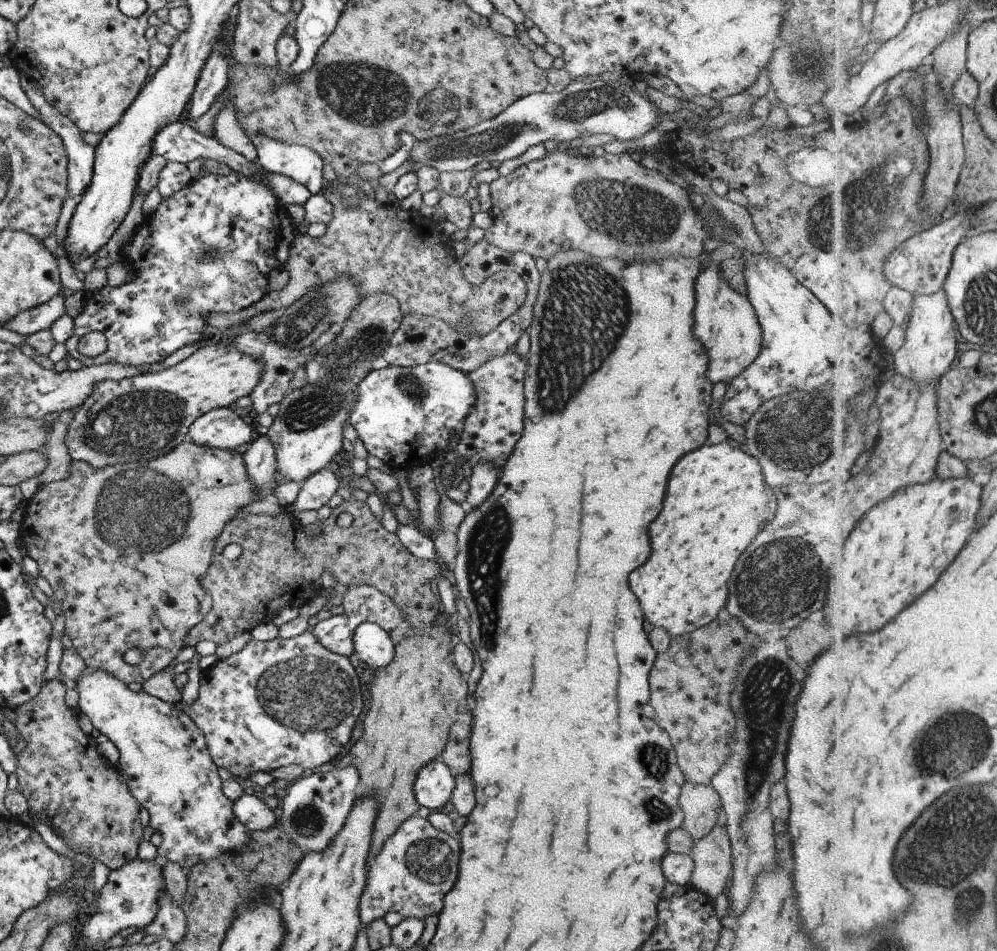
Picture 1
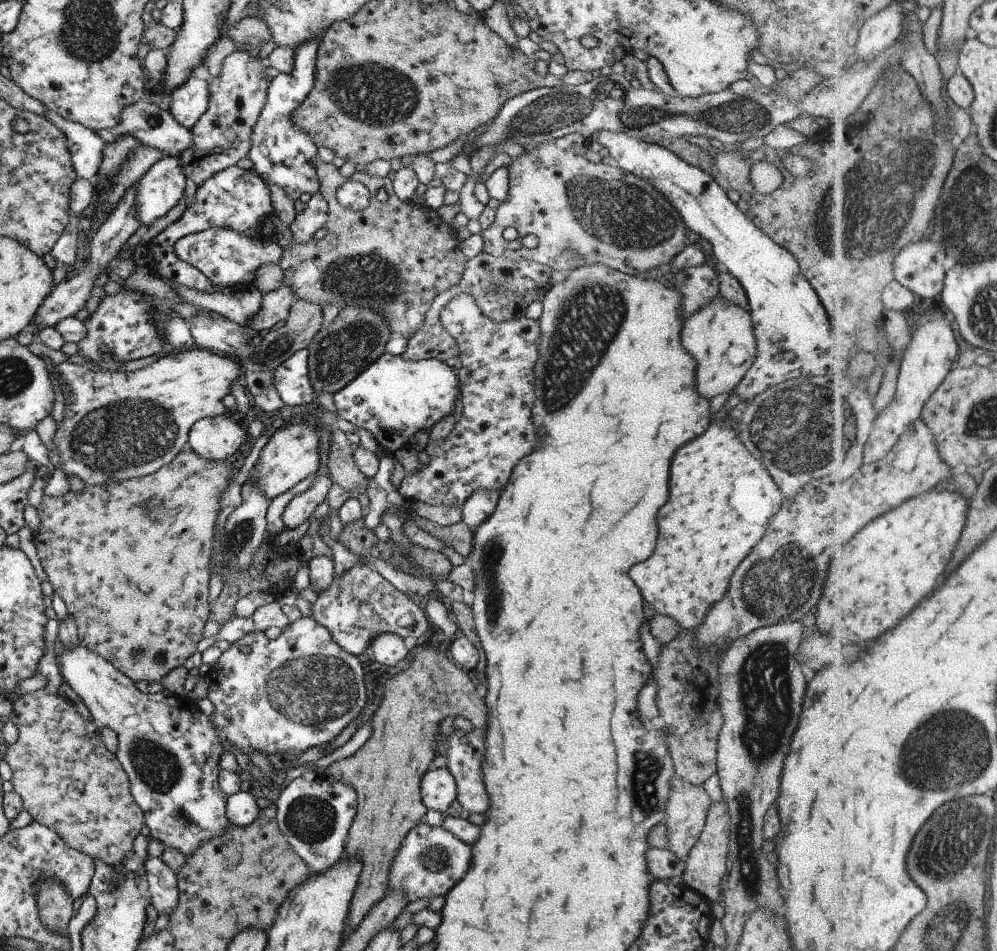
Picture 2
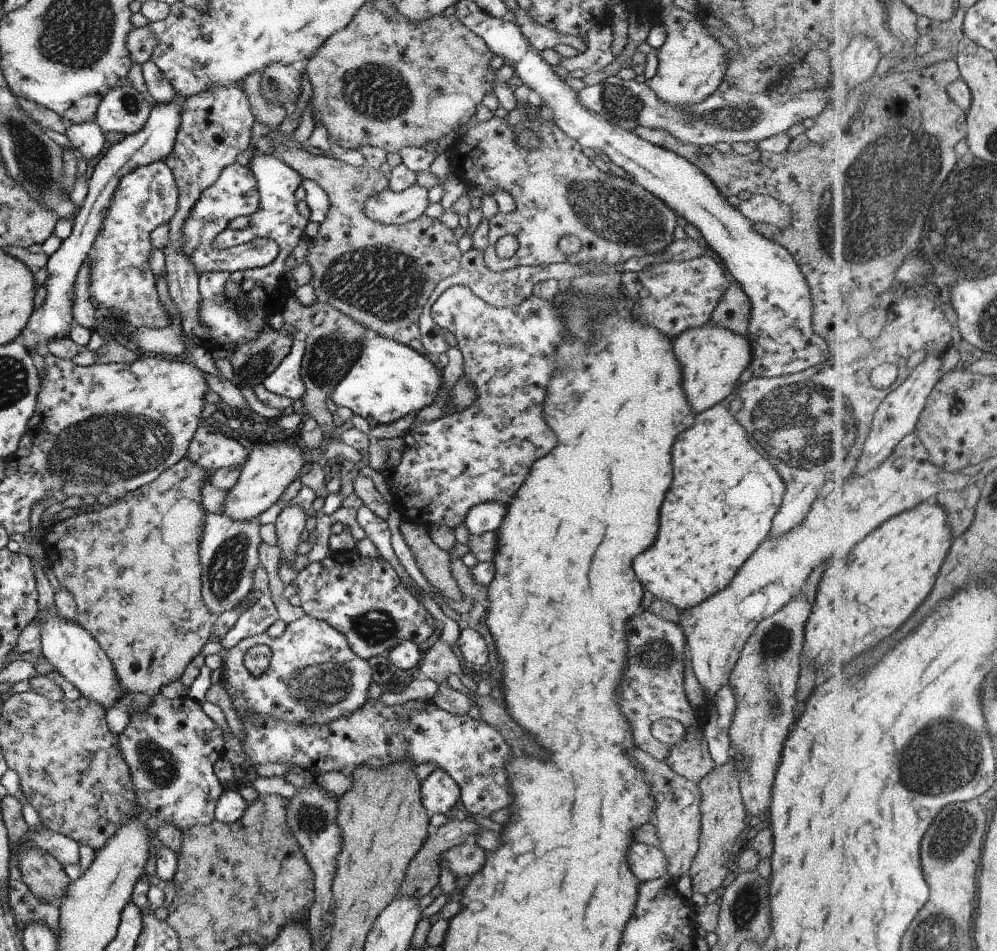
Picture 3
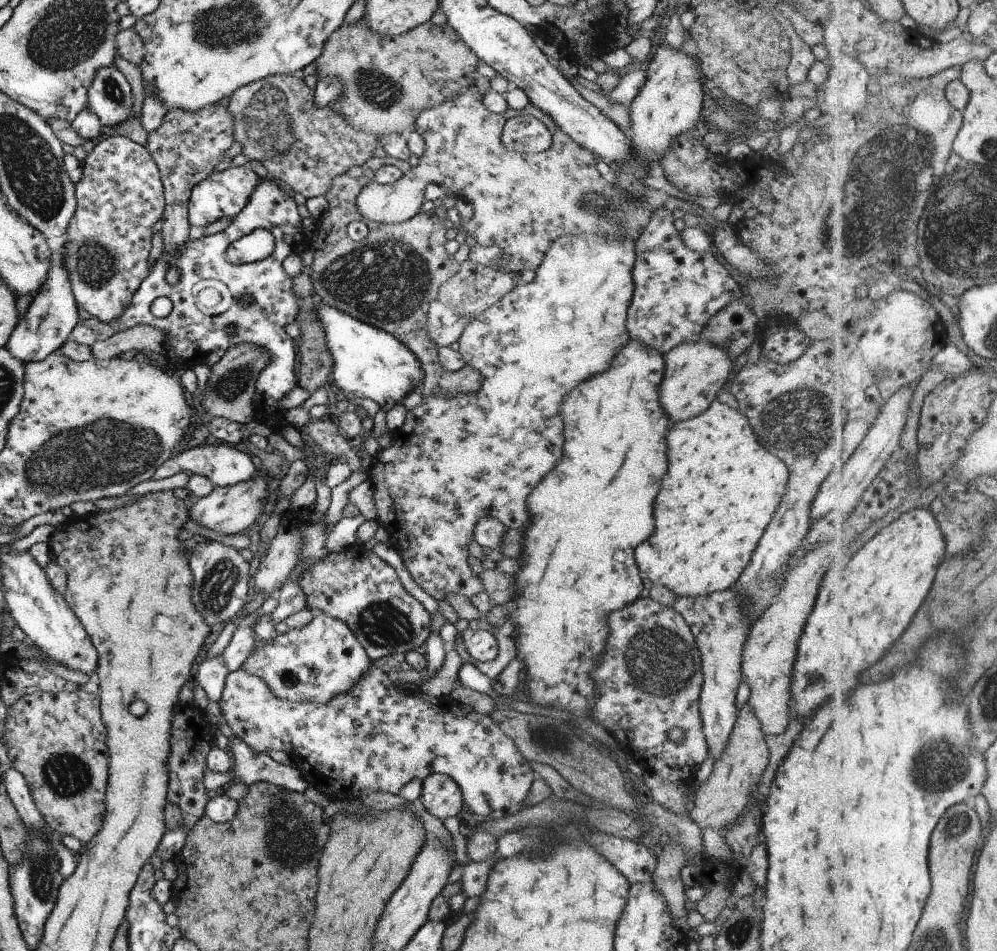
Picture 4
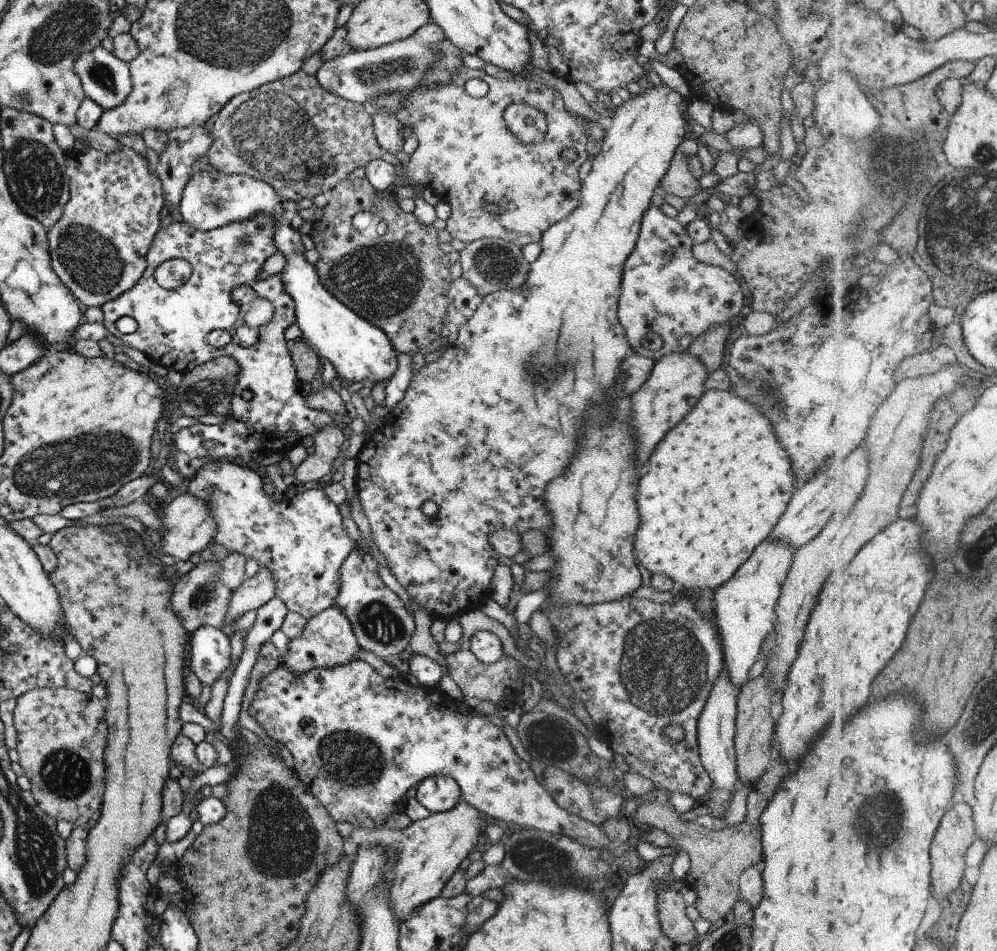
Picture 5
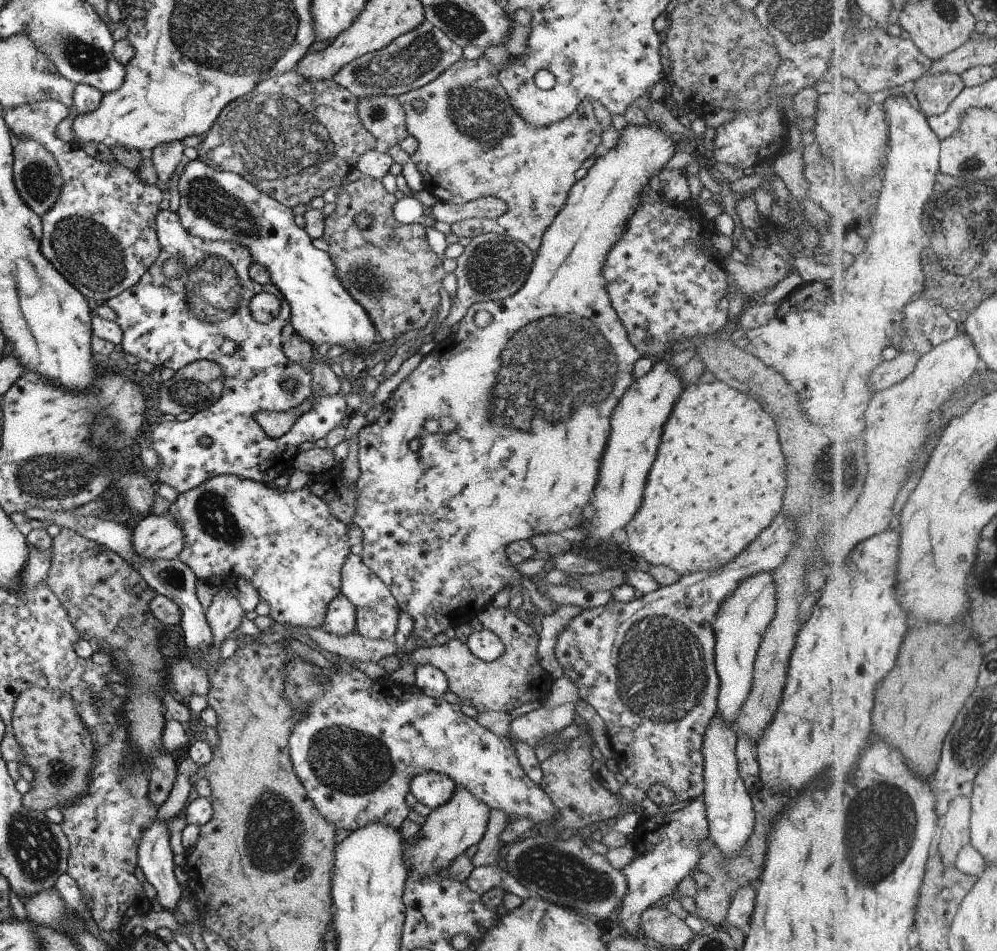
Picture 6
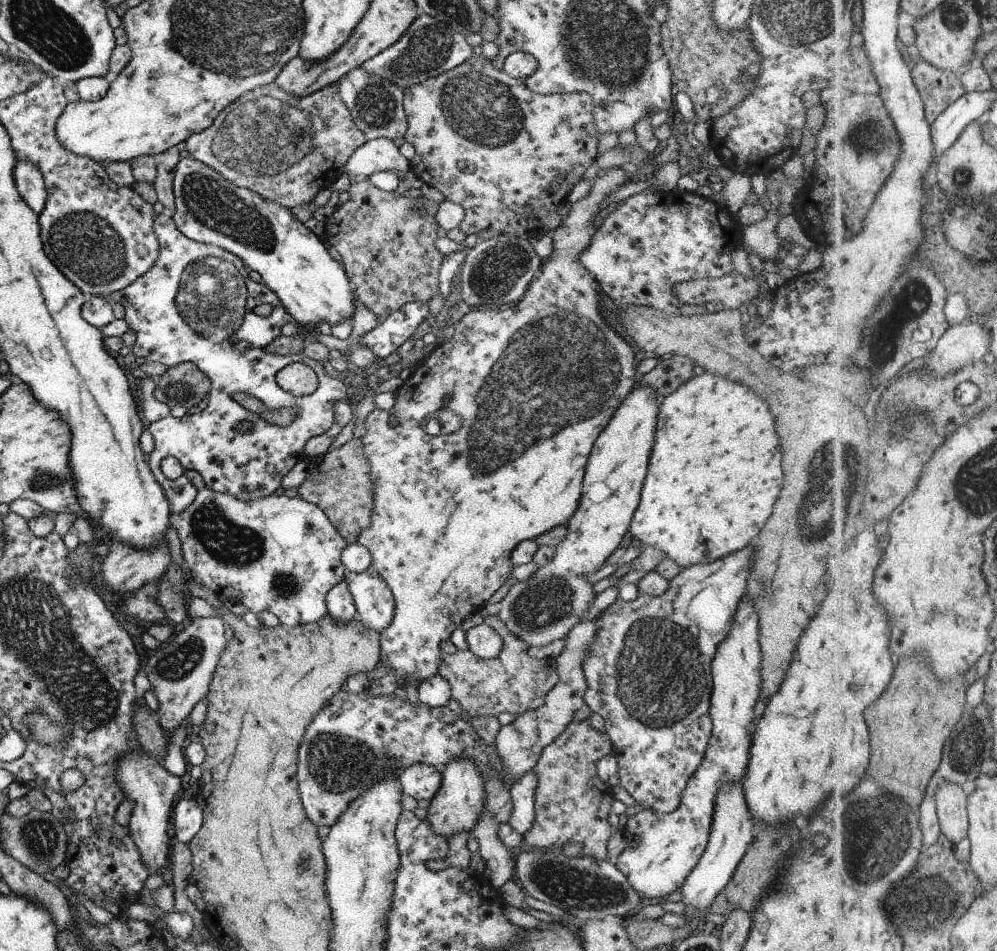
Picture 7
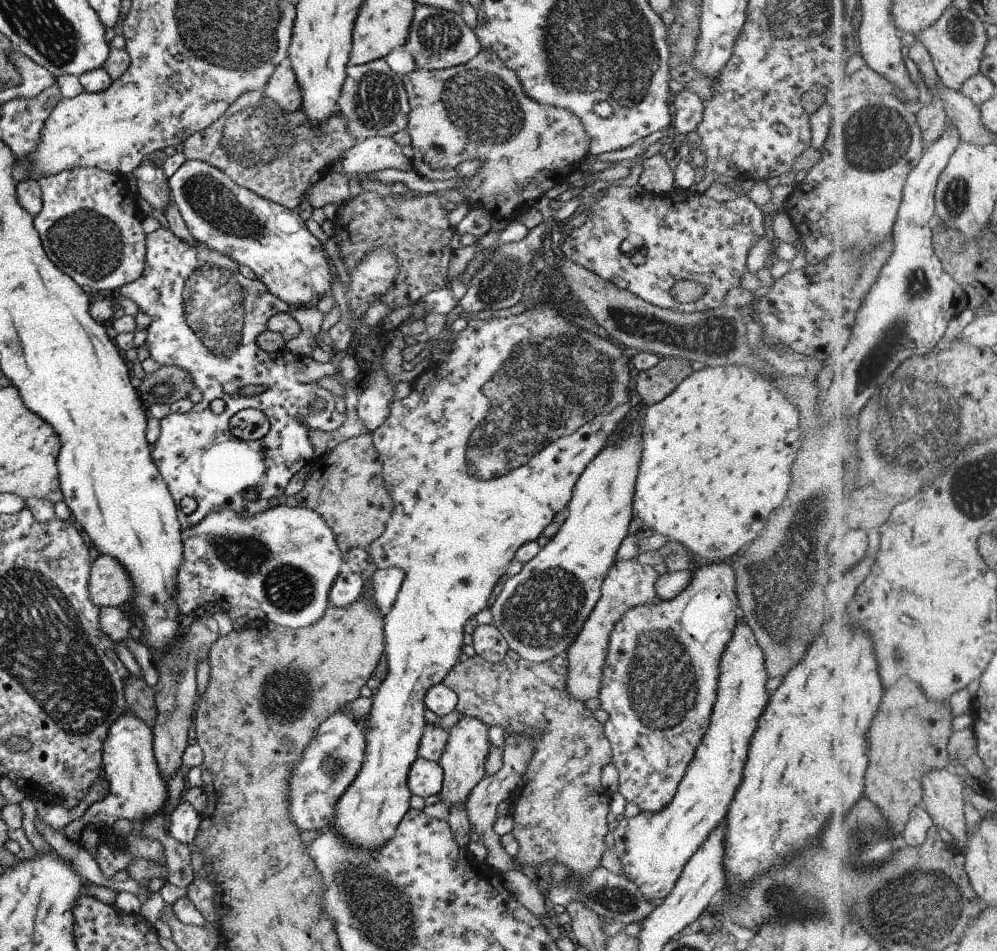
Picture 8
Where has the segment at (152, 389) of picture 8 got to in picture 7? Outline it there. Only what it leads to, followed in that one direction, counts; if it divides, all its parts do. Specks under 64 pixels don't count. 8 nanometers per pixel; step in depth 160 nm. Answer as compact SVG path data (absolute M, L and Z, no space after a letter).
M189 361L167 367L155 378L155 384L154 398L169 408L184 406L197 410L206 402L210 392L207 375Z

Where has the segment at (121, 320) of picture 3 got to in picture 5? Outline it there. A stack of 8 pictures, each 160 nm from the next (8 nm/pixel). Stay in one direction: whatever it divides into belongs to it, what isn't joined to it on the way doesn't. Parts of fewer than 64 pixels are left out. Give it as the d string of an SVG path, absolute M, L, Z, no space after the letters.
M119 145L116 151L104 153L95 149L89 149L88 152L74 152L68 150L65 152L65 174L69 179L68 199L63 205L60 219L46 230L46 241L48 244L48 253L50 256L50 265L57 278L65 285L70 294L74 296L82 309L99 307L107 301L116 299L120 294L128 291L140 279L146 267L146 252L149 245L156 235L159 226L159 210L164 205L162 195L162 184L156 174L150 171L150 164L145 157L135 153L130 147Z

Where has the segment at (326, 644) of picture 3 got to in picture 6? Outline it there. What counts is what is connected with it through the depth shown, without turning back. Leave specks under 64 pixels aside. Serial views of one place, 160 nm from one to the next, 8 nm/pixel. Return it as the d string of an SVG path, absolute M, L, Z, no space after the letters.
M339 594L331 602L328 602L324 619L319 627L326 633L342 637L354 632L354 620L354 606Z

